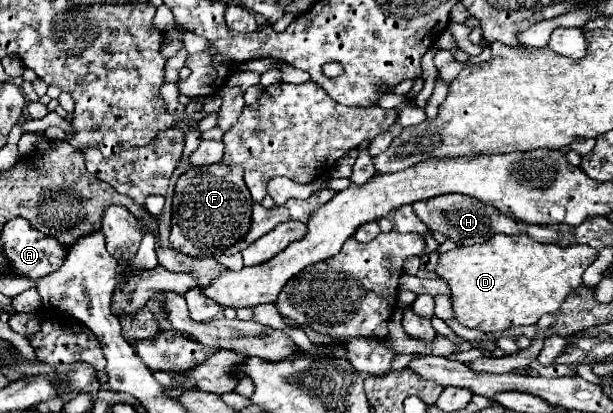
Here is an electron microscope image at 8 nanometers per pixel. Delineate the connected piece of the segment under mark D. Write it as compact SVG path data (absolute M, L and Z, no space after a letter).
M491 235L483 243L463 245L461 249L453 249L441 253L437 263L437 273L447 279L451 287L451 301L455 317L461 325L479 329L483 333L495 333L509 329L513 325L535 325L539 317L553 313L561 307L565 297L575 291L583 283L583 271L597 259L597 253L587 245L571 245L561 247L553 243L539 243L529 237L509 237L509 235Z

